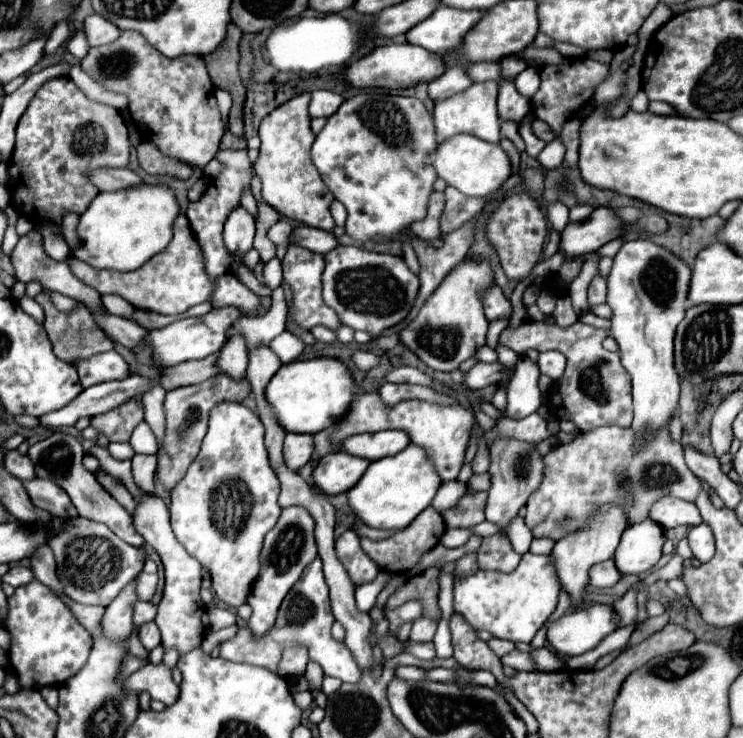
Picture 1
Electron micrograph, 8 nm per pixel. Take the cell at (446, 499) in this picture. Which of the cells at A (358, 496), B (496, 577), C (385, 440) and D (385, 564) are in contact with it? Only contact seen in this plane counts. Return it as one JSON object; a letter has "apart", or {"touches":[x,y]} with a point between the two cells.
{"A":{"touches":[435,494]},"B":"apart","C":"apart","D":{"touches":[436,510]}}

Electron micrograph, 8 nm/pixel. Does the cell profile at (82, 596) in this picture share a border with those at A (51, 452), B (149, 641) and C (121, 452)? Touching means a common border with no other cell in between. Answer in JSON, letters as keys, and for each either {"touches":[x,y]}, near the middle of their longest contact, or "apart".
{"A":{"touches":[111,530]},"B":"apart","C":"apart"}

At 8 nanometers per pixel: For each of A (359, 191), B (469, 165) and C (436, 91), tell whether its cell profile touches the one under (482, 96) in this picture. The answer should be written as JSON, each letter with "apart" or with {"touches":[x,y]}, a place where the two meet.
{"A":{"touches":[434,128]},"B":{"touches":[472,135]},"C":{"touches":[454,94]}}

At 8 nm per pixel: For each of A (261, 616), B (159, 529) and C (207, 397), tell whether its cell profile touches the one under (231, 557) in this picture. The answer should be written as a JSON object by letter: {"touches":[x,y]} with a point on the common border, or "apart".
{"A":{"touches":[260,554]},"B":{"touches":[179,539]},"C":{"touches":[204,436]}}

